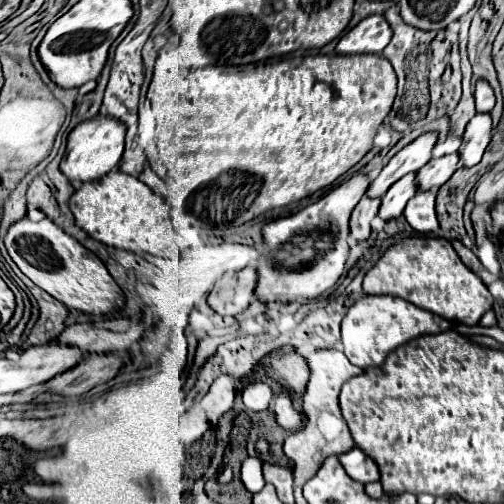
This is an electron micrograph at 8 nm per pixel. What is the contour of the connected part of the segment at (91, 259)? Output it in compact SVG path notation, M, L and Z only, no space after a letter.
M24 217L20 223L10 225L4 237L4 245L20 271L40 289L62 301L68 309L76 309L88 315L108 315L124 305L124 293L104 263L76 239L56 227L48 217L42 221L30 221Z

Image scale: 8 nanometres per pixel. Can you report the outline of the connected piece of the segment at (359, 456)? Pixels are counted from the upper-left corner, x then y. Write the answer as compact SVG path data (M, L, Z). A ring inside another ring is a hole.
M352 447L350 451L340 455L340 463L344 465L346 473L360 481L360 483L370 483L370 481L378 481L380 479L380 471L378 465L358 447Z

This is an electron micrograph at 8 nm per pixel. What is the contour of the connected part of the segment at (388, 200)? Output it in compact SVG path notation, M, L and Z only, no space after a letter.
M416 173L402 177L402 179L400 179L398 183L394 183L394 185L386 191L386 195L382 197L382 205L380 205L380 213L378 213L378 215L380 215L384 221L388 221L388 219L392 219L392 217L398 217L398 215L404 211L406 203L414 197L416 191L418 191Z

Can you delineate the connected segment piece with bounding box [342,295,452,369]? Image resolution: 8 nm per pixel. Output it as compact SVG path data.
M364 295L358 299L342 319L342 343L344 353L356 367L378 367L384 363L388 353L392 353L396 347L422 337L422 335L434 335L450 329L452 323L448 319L442 319L430 311L424 311L400 297L390 295Z

